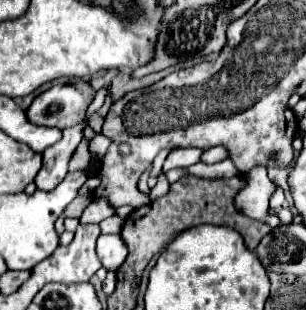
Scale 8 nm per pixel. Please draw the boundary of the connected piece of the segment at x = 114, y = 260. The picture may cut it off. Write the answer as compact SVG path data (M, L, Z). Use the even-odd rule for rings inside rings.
M100 235L96 241L96 253L108 271L116 271L126 259L126 245L120 235Z

